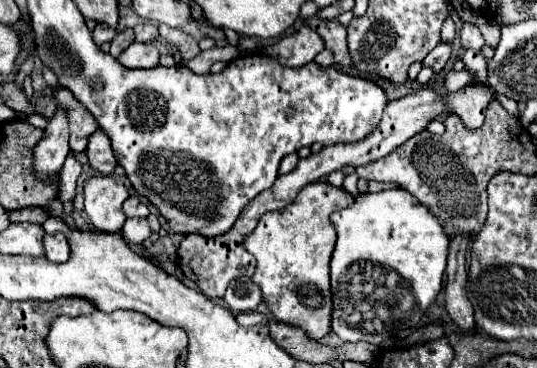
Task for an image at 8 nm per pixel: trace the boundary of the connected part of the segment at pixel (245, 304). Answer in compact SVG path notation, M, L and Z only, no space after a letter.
M253 285L247 287L245 291L225 291L223 301L229 305L231 311L237 311L237 313L255 311L257 305L261 303L261 291L257 291Z

